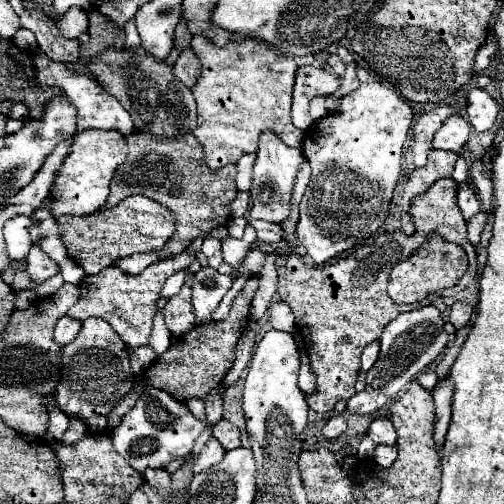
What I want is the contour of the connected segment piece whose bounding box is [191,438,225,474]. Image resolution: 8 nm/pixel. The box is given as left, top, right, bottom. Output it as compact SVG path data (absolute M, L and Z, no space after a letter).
M211 438L211 440L205 444L205 448L201 450L201 454L197 456L197 460L191 464L191 472L193 472L193 474L199 474L199 472L215 466L217 462L221 462L223 454L225 454L225 450L221 448L221 444L217 444L217 440Z

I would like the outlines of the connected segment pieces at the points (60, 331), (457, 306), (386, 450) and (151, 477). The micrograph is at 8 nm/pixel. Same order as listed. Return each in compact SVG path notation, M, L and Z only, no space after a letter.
M63 316L63 318L59 318L59 322L55 326L55 340L61 346L65 346L79 334L79 330L81 330L81 320L75 320L71 316Z
M457 300L453 306L451 306L451 312L449 312L449 322L459 330L463 328L469 318L471 318L471 310L473 306L467 302L467 300Z
M381 444L381 446L375 448L373 458L375 458L375 462L377 462L379 466L389 468L389 466L395 462L395 458L397 458L397 448L395 448L395 446L385 446L385 444Z
M147 468L143 472L145 480L155 488L157 494L161 496L169 496L169 484L171 484L171 476L169 472L165 472L165 468Z

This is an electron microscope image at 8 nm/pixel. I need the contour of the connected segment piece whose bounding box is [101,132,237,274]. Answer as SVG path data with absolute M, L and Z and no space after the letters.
M133 132L127 136L127 144L129 144L129 156L117 168L111 180L109 200L105 206L101 206L101 210L113 208L125 196L141 194L167 206L173 212L173 218L177 220L175 236L169 240L169 244L165 244L161 252L137 254L115 262L115 266L123 268L125 272L139 274L157 260L177 256L179 252L187 250L193 240L203 238L217 226L225 226L229 222L231 218L229 204L237 196L237 186L235 186L237 168L233 164L217 172L207 168L207 164L203 162L203 148L191 134L177 134L173 138L165 138L165 136L155 136L151 132Z

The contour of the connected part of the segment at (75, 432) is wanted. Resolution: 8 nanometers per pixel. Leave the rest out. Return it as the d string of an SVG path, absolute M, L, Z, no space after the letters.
M71 420L71 422L69 422L69 428L67 428L65 436L63 436L63 440L65 440L65 442L73 442L73 440L83 438L85 434L87 434L85 424L83 424L81 420Z

